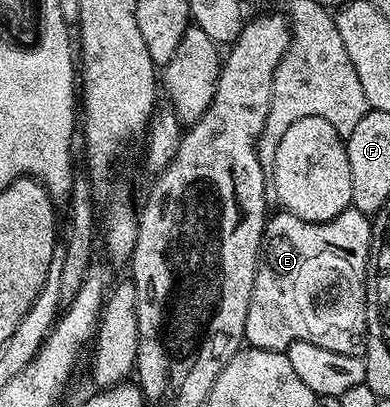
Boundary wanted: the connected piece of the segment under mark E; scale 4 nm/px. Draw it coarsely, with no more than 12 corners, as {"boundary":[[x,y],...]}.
{"boundary":[[372,220],[266,222],[245,343],[362,356]]}

